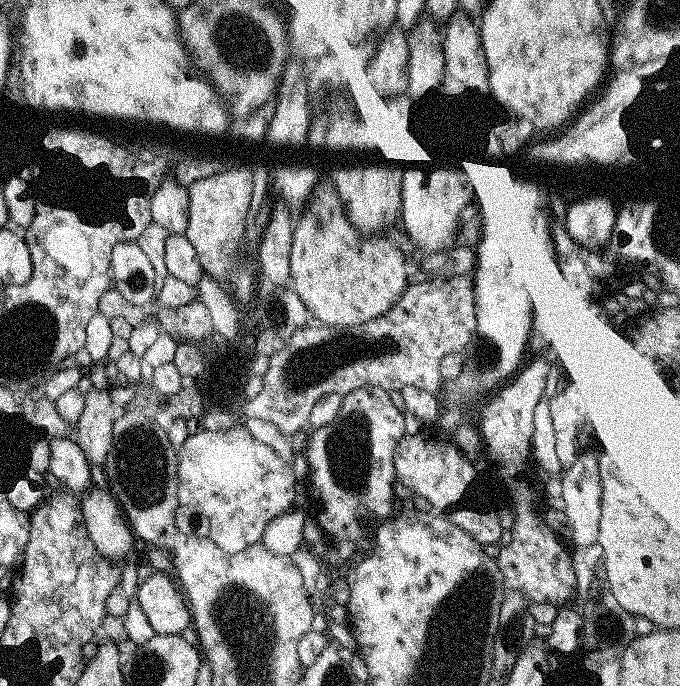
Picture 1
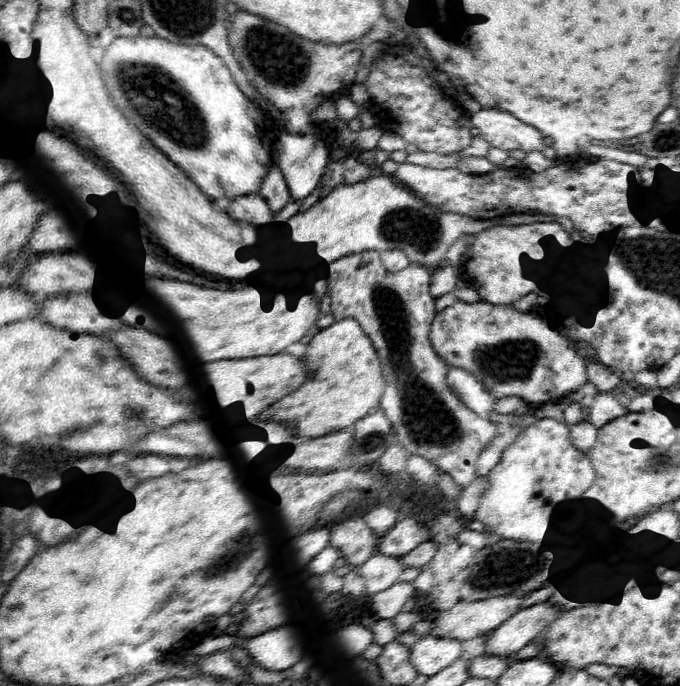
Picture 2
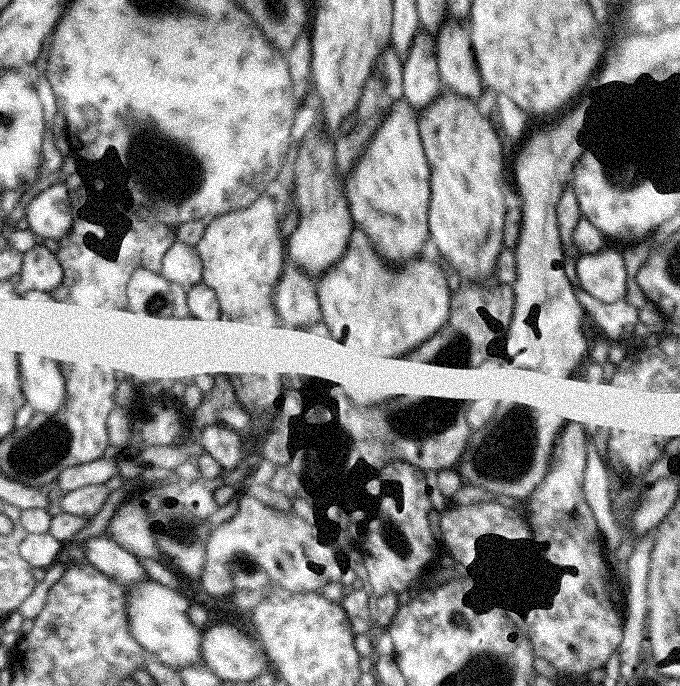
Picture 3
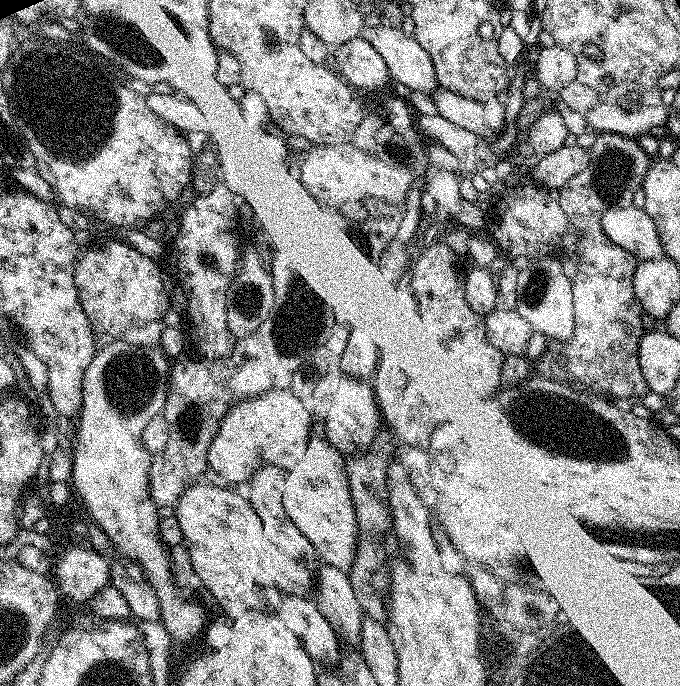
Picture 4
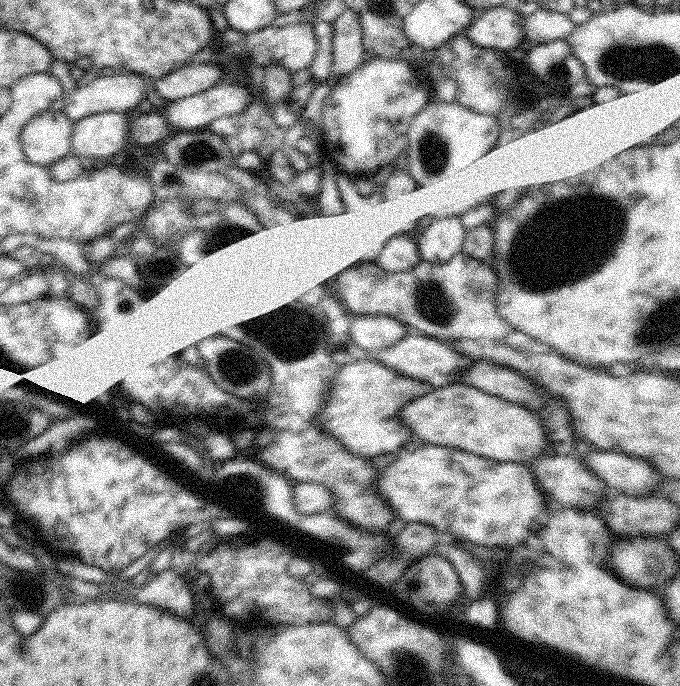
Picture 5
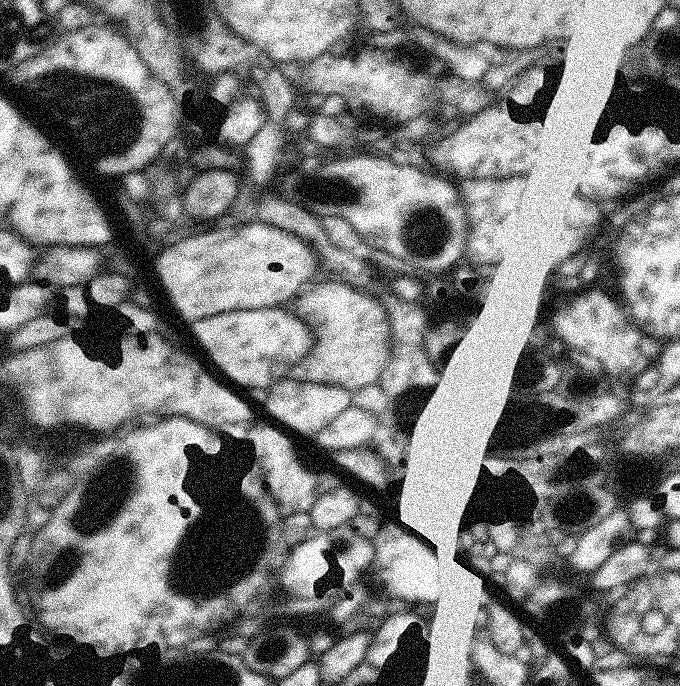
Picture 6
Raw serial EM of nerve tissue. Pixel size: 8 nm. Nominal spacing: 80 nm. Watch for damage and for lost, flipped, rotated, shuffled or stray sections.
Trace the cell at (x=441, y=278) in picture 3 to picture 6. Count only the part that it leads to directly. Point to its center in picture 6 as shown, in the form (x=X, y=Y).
(x=353, y=345)

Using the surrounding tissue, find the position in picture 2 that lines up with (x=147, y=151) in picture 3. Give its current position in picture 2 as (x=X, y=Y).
(x=211, y=572)

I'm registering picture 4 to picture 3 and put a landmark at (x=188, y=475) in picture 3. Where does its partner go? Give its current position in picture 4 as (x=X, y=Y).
(x=481, y=180)

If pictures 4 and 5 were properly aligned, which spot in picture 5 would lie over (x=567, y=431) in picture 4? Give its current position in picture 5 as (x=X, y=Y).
(x=567, y=244)

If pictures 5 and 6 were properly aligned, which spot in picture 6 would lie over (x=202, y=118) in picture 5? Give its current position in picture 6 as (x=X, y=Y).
(x=584, y=543)

